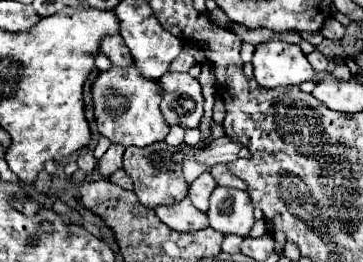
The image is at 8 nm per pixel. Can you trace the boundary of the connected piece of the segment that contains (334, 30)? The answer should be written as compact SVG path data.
M332 17L332 19L328 19L326 23L324 23L324 27L322 27L322 35L326 37L326 39L330 39L330 41L340 41L342 39L342 35L344 35L344 27Z

